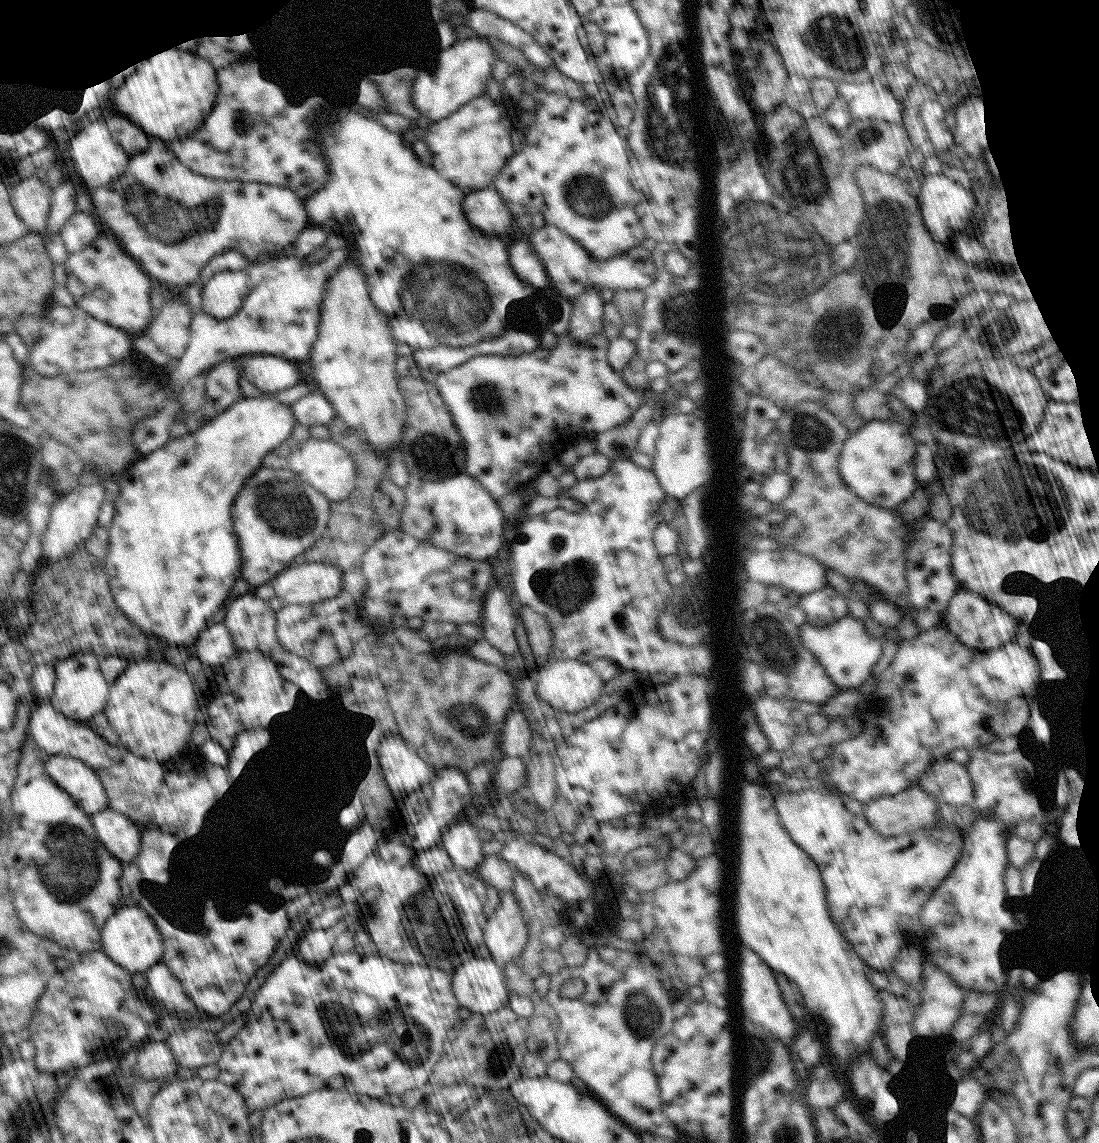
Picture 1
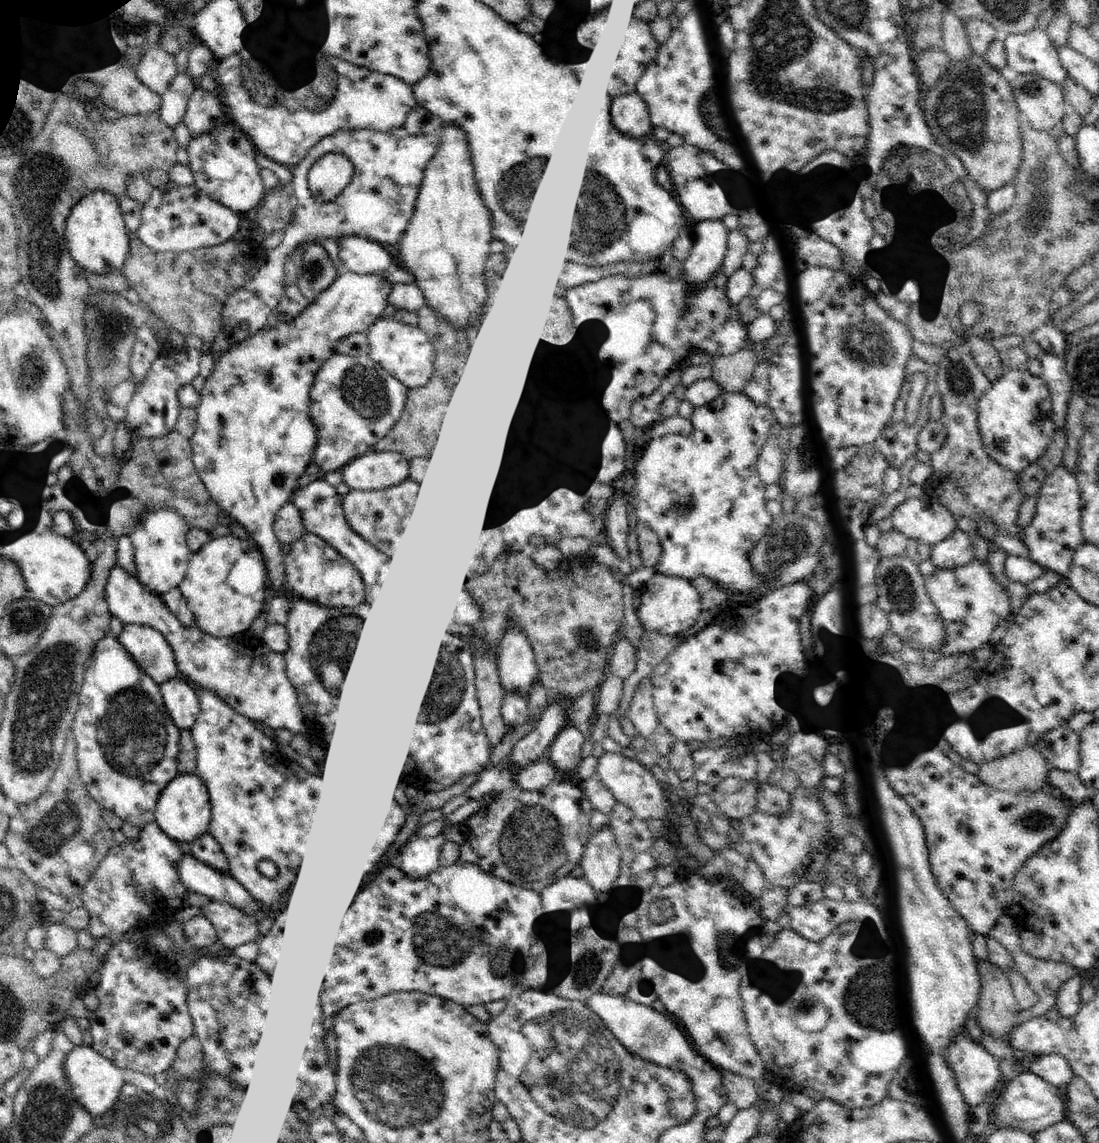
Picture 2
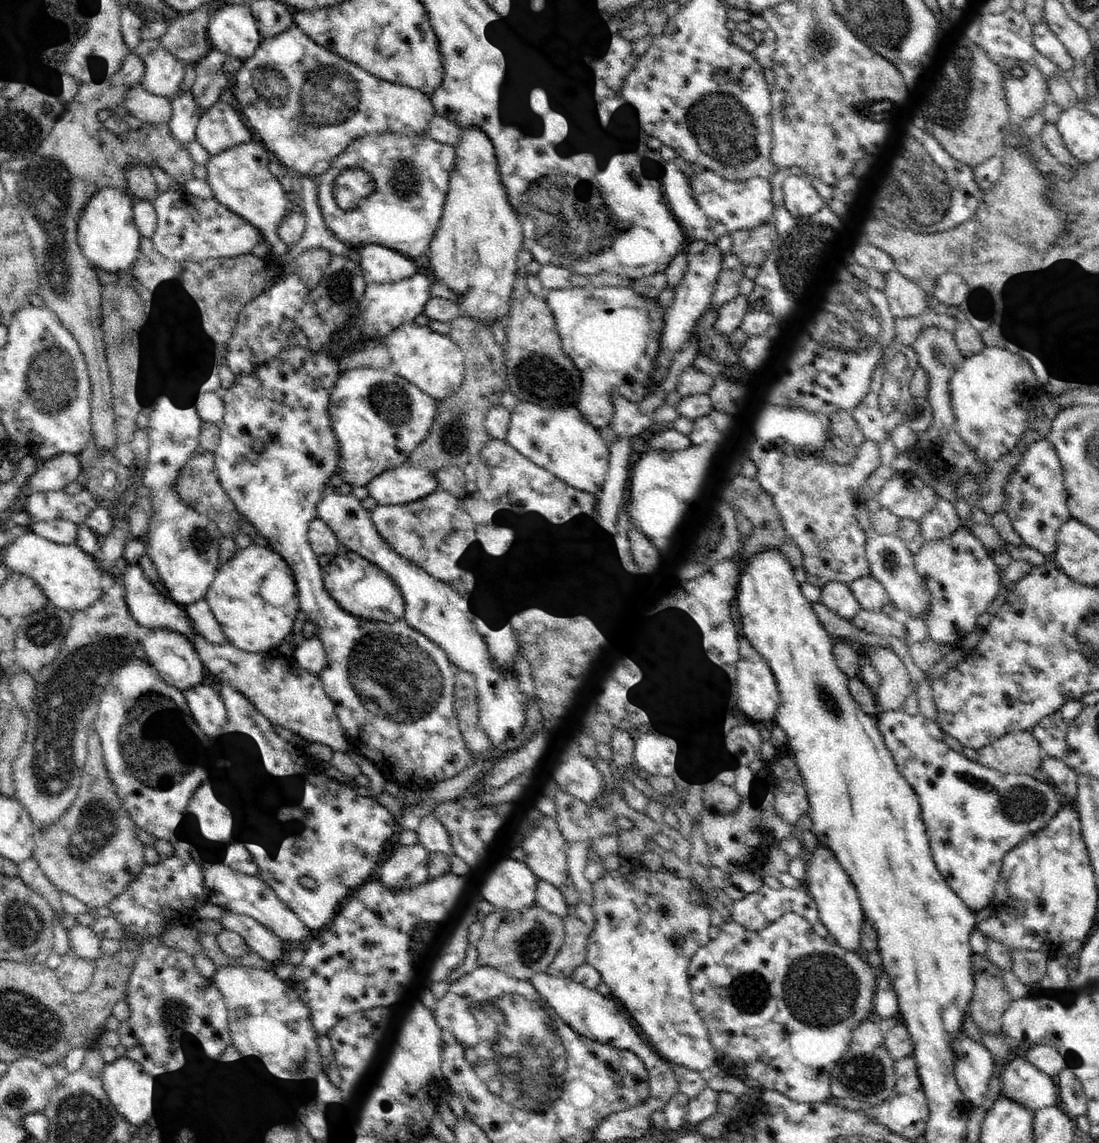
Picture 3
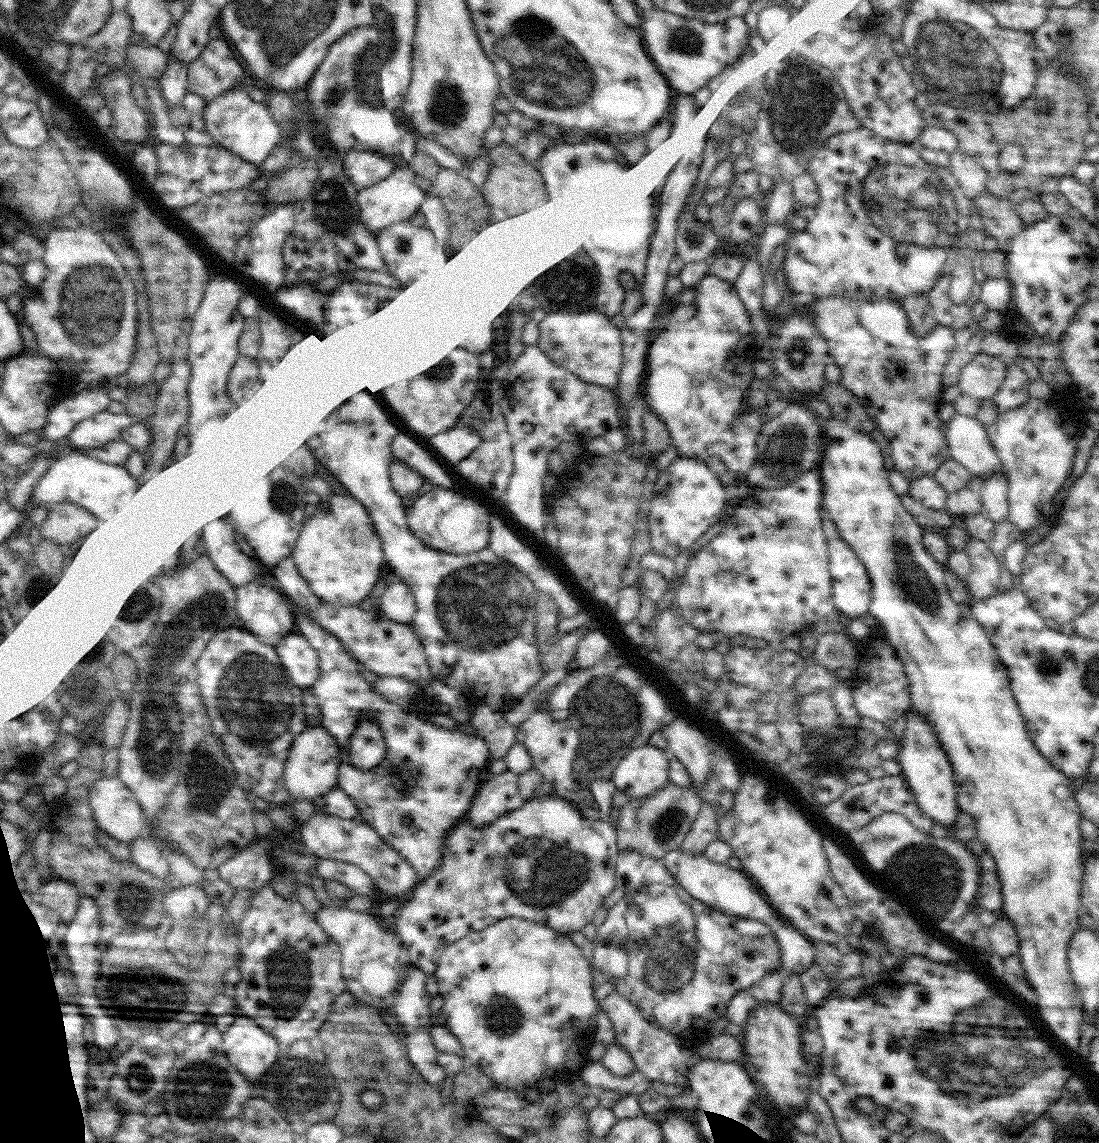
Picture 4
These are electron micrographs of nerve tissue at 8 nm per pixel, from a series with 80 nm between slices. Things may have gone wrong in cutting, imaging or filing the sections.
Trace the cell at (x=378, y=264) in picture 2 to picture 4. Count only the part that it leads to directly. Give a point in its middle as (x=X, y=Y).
(x=364, y=169)

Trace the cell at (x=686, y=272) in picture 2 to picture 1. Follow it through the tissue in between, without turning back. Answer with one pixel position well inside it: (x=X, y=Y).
(x=586, y=325)

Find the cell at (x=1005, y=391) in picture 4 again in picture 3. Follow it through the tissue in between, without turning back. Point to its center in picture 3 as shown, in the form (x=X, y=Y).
(x=945, y=520)

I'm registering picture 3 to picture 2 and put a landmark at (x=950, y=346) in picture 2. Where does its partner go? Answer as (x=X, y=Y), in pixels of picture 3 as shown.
(x=932, y=324)

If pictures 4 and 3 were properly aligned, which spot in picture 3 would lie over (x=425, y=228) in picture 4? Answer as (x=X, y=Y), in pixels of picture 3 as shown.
(x=431, y=323)

